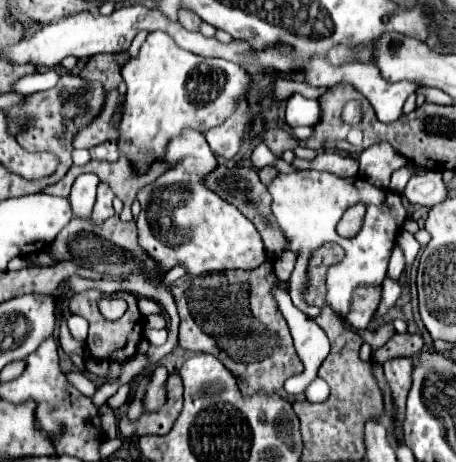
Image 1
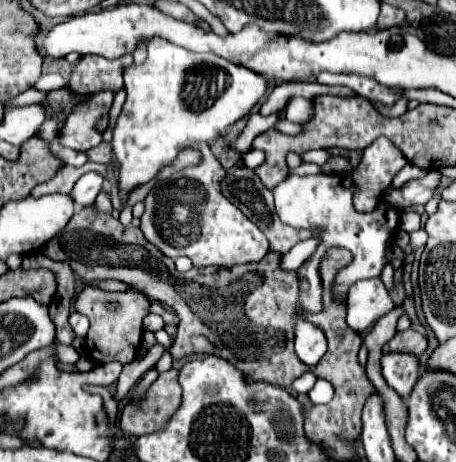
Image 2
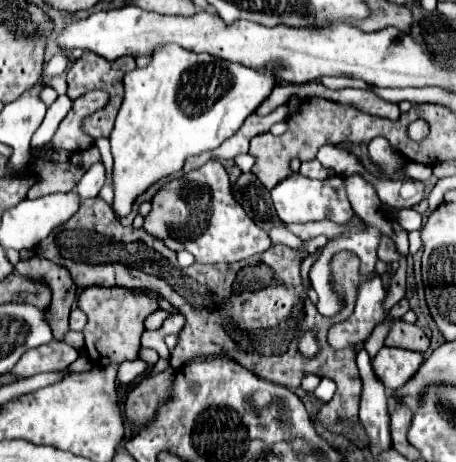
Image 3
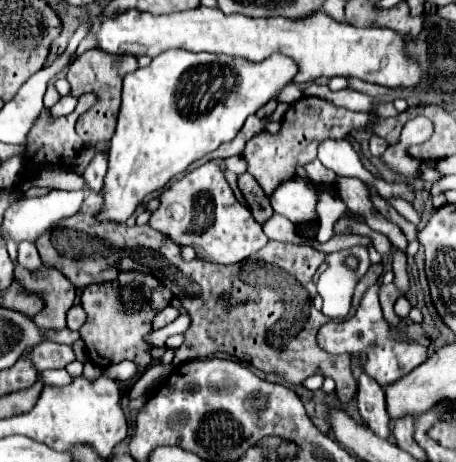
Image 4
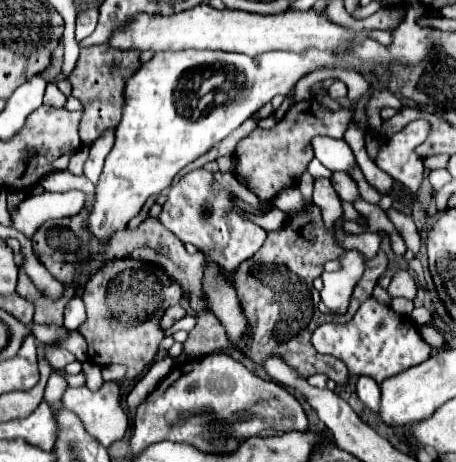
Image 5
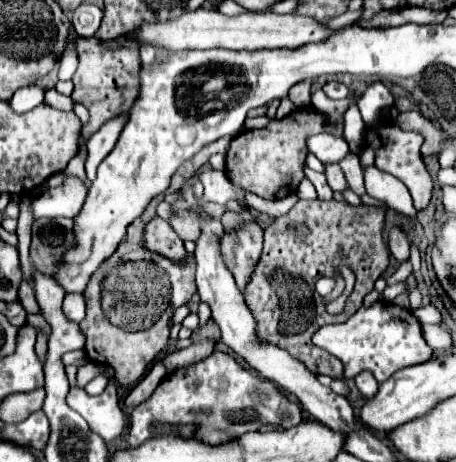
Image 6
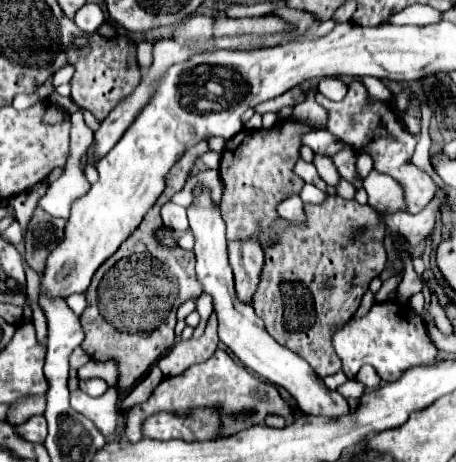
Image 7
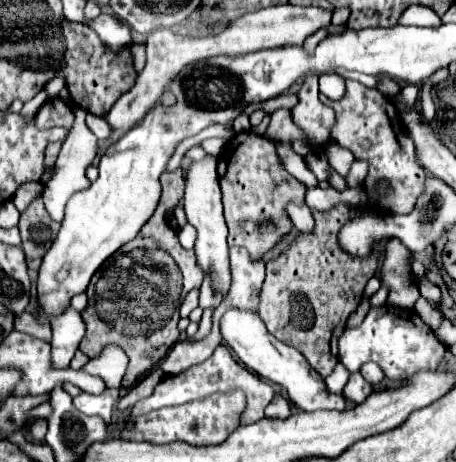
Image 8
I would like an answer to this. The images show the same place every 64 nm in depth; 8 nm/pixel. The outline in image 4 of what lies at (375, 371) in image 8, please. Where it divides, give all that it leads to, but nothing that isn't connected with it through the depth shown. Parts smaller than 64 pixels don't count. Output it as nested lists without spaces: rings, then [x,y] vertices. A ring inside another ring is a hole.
[[[366,372],[360,374],[356,402],[358,402],[358,410],[364,424],[376,436],[386,440],[390,436],[390,416],[386,410],[384,388],[376,380],[372,380]]]

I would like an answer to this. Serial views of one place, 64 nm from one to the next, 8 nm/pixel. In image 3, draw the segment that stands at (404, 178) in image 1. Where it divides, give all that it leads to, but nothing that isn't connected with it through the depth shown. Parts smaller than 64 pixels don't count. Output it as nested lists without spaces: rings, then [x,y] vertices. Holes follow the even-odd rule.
[[[408,164],[404,166],[404,178],[412,180],[428,180],[432,176],[432,168],[424,164]]]

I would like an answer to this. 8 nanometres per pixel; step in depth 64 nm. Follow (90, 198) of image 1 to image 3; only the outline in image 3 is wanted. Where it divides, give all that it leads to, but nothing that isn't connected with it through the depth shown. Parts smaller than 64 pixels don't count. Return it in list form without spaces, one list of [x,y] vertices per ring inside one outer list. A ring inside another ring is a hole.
[[[94,164],[88,168],[88,172],[82,176],[82,180],[76,184],[76,192],[80,196],[80,200],[88,200],[100,194],[102,186],[104,186],[104,164]]]

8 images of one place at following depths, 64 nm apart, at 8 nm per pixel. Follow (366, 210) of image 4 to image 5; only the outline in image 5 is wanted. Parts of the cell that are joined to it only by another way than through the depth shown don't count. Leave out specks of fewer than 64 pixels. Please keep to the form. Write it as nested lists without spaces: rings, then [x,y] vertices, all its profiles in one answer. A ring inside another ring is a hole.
[[[334,172],[332,174],[332,186],[334,186],[334,190],[338,192],[338,196],[344,202],[354,204],[360,198],[360,192],[358,192],[356,182],[348,174],[344,174],[344,172]],[[398,268],[392,276],[392,282],[388,286],[388,294],[390,296],[402,296],[402,298],[408,298],[408,300],[414,300],[416,296],[416,282],[414,278],[410,276],[408,270],[404,268]]]

